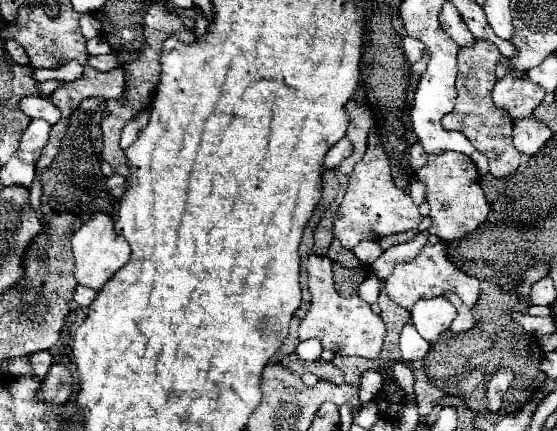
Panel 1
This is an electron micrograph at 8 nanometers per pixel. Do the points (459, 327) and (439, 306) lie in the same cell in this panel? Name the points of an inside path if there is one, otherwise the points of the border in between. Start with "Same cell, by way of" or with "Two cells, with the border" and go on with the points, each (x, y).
Two cells, with the border (444, 295), (456, 307), (457, 310), (457, 316), (455, 317), (455, 320), (452, 322), (450, 329)

